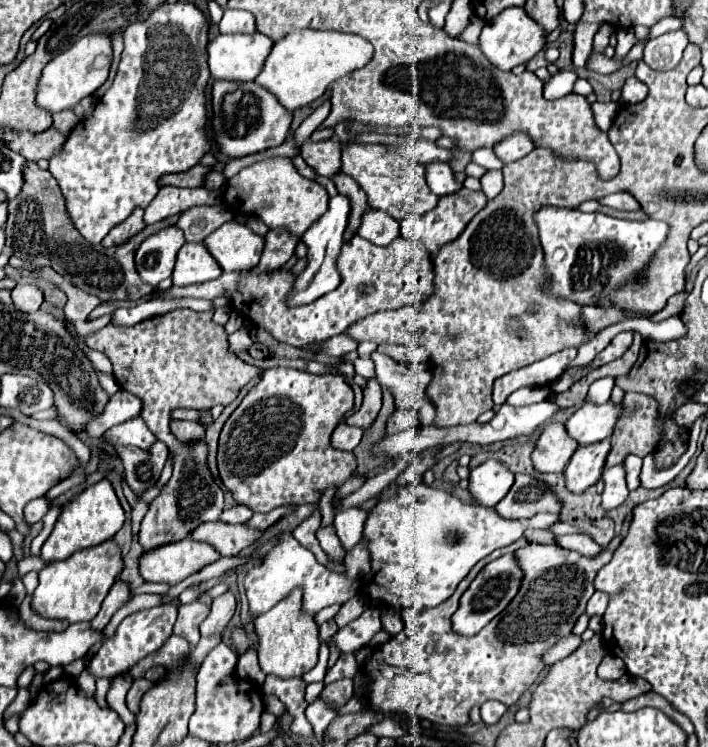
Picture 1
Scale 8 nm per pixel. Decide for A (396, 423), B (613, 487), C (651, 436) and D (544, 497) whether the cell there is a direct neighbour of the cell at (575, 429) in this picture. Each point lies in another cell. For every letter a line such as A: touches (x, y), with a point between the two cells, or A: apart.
A: apart
B: apart
C: touches (616, 422)
D: apart

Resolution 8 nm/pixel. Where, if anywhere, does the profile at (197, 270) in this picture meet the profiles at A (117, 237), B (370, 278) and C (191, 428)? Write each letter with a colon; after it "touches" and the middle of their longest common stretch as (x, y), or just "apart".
A: apart
B: touches (197, 283)
C: apart

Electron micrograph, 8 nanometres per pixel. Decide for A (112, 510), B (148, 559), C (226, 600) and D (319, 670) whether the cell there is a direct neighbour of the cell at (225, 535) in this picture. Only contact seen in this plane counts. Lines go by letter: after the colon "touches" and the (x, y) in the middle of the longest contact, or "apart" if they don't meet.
A: apart
B: touches (206, 543)
C: apart
D: apart

